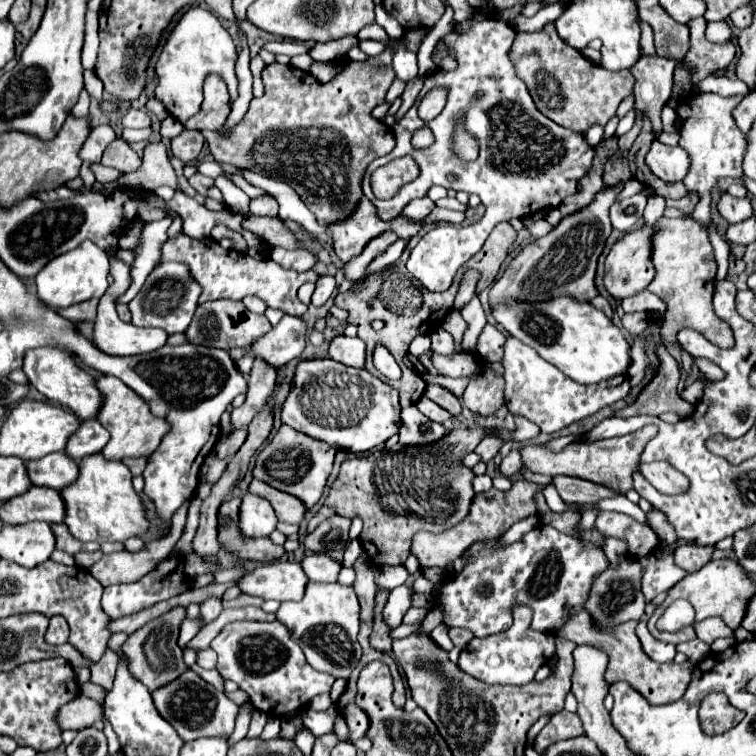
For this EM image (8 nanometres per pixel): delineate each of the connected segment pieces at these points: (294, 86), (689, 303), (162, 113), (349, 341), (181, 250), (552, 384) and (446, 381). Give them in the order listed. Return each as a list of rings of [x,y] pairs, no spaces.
[[[386,49],[382,55],[378,55],[378,71],[370,69],[364,63],[358,63],[350,65],[328,83],[318,83],[310,73],[300,71],[292,65],[266,65],[262,71],[262,81],[266,85],[264,97],[252,99],[248,113],[236,125],[236,129],[226,139],[217,132],[202,131],[210,145],[210,153],[218,163],[246,167],[254,173],[262,173],[266,177],[288,183],[300,195],[306,207],[316,215],[316,221],[320,225],[326,227],[328,223],[340,223],[340,219],[352,215],[356,203],[360,203],[364,195],[360,179],[364,177],[368,163],[394,149],[392,129],[372,117],[372,109],[384,101],[384,95],[396,77],[390,61],[392,49]]]
[[[660,217],[654,223],[656,231],[652,235],[652,263],[656,269],[654,275],[654,291],[664,303],[668,311],[664,315],[664,325],[660,329],[660,339],[678,343],[676,335],[684,327],[692,327],[700,331],[708,341],[718,347],[732,347],[734,335],[732,329],[720,321],[712,311],[712,295],[714,295],[714,277],[716,277],[716,261],[712,253],[712,245],[708,241],[708,231],[692,221],[692,217],[682,219],[666,219]]]
[[[152,97],[152,99],[148,99],[148,103],[146,103],[146,109],[148,111],[152,111],[160,121],[164,121],[166,117],[168,117],[168,111],[166,111],[166,107],[156,99],[156,97]]]
[[[346,335],[334,337],[330,341],[330,359],[348,367],[364,369],[364,363],[366,363],[364,341],[358,337],[346,337]]]
[[[180,233],[178,237],[168,239],[162,245],[160,253],[162,253],[160,263],[178,261],[178,263],[184,263],[188,267],[188,271],[192,271],[192,279],[196,279],[196,283],[200,283],[200,287],[202,287],[200,303],[214,301],[214,299],[244,299],[248,293],[254,293],[260,299],[264,299],[268,307],[278,309],[288,315],[302,317],[308,307],[304,303],[300,303],[300,299],[296,297],[296,291],[300,289],[302,283],[316,281],[320,277],[320,273],[316,273],[316,271],[306,271],[306,273],[286,271],[280,265],[276,265],[272,259],[256,261],[250,255],[242,255],[234,249],[222,249],[218,245],[218,241],[214,243],[214,239],[198,241],[198,239],[188,237],[186,233]]]
[[[506,337],[504,347],[504,405],[512,415],[522,415],[536,423],[540,431],[554,433],[570,423],[576,423],[584,417],[594,415],[602,407],[608,407],[620,399],[624,399],[630,391],[630,383],[626,377],[614,377],[596,385],[580,385],[574,379],[566,377],[552,363],[544,361],[532,347],[520,343],[514,337]]]
[[[424,375],[424,379],[428,383],[438,383],[442,387],[446,387],[450,393],[454,393],[458,399],[462,399],[462,393],[468,385],[468,379],[462,377],[462,379],[452,379],[452,377],[444,377],[444,375]]]

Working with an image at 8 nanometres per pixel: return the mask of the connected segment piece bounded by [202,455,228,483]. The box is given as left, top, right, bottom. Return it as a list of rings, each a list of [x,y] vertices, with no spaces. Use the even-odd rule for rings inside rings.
[[[210,455],[208,459],[206,459],[206,477],[202,479],[202,481],[216,481],[220,475],[222,475],[222,471],[226,469],[226,465],[228,465],[228,459],[218,459],[216,455]]]

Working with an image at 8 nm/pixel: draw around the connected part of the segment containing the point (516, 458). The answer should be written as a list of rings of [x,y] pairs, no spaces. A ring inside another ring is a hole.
[[[518,448],[512,449],[509,454],[502,460],[500,465],[501,473],[507,477],[521,473],[522,468],[523,463]]]

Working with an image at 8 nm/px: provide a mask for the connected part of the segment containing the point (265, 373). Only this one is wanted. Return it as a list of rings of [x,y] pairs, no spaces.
[[[254,359],[254,367],[248,379],[248,393],[242,407],[232,409],[232,425],[240,429],[252,421],[252,417],[264,407],[268,395],[274,391],[276,383],[276,369],[268,367],[262,359]]]

